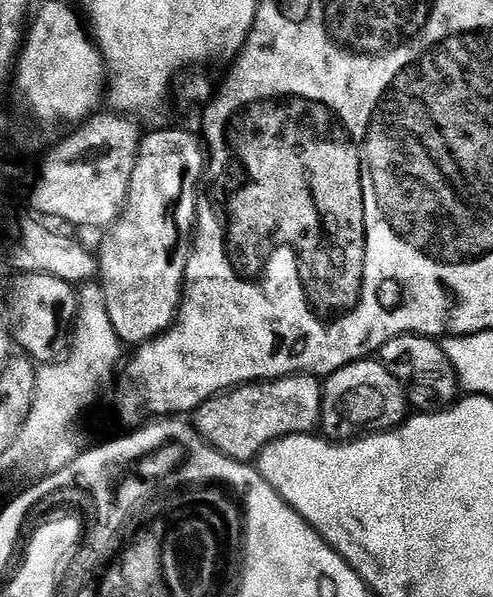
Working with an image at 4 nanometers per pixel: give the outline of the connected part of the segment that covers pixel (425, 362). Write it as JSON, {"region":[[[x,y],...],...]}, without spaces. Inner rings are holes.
{"region":[[[429,335],[397,336],[379,348],[376,358],[400,382],[406,392],[407,401],[418,410],[441,410],[450,407],[460,396],[458,376],[452,362],[444,354],[441,343]]]}

